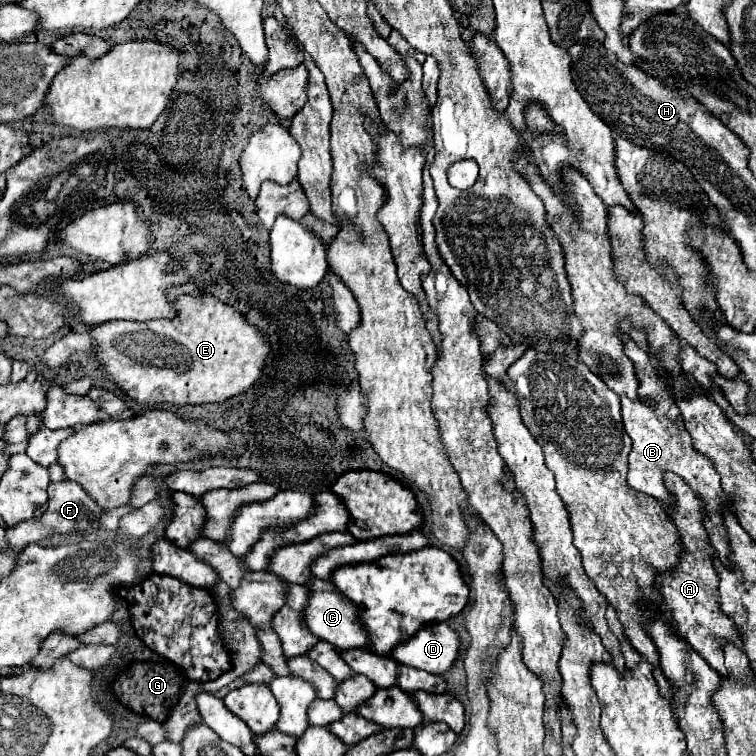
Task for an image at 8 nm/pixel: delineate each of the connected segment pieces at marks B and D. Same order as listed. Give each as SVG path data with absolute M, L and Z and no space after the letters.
M626 340L624 352L634 362L634 368L636 368L636 374L638 374L638 380L640 380L638 396L640 398L650 396L656 402L656 408L648 408L640 400L628 400L626 396L620 396L624 430L632 438L632 452L628 456L628 466L630 466L628 482L630 482L632 488L654 496L656 500L664 502L670 508L670 506L674 506L674 494L666 488L664 474L674 472L674 474L682 476L684 482L688 482L688 486L692 486L696 496L702 498L702 502L704 502L704 526L710 534L710 544L714 546L720 562L724 566L732 568L734 564L728 560L730 542L728 542L726 526L724 526L724 510L728 508L730 512L734 512L734 504L730 502L730 496L724 492L724 488L720 484L720 474L716 472L714 462L710 458L704 458L704 454L700 454L694 448L692 436L688 434L688 430L684 426L678 404L676 404L674 396L668 392L670 388L666 386L666 382L660 380L658 370L652 366L650 356L644 350L640 350L634 340Z
M446 622L418 630L412 640L400 644L392 658L400 664L426 670L430 674L446 674L460 652L460 636Z

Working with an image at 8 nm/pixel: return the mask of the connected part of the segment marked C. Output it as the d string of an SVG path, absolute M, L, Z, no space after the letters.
M312 580L310 586L312 594L304 612L304 620L308 624L308 628L322 640L334 644L340 650L352 650L352 648L370 648L370 638L358 618L358 606L346 598L330 580Z

